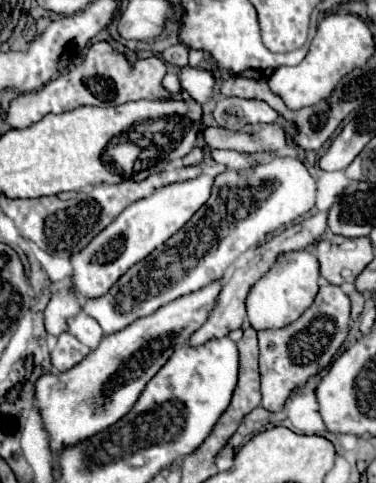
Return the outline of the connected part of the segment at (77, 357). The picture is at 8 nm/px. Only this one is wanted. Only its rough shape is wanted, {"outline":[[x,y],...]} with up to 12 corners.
{"outline":[[69,332],[57,338],[51,362],[57,372],[79,364],[89,348]]}

